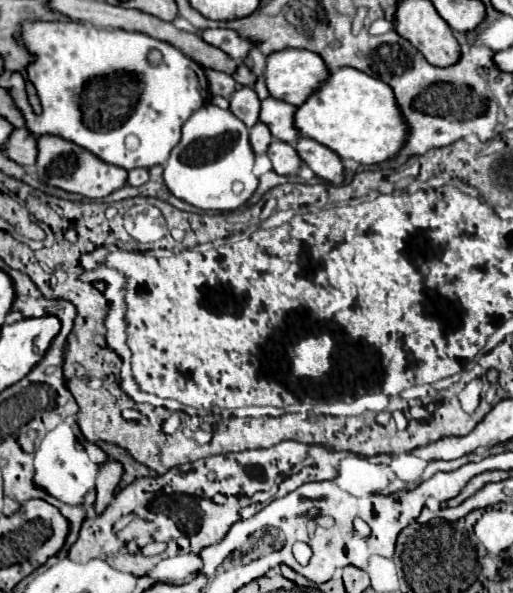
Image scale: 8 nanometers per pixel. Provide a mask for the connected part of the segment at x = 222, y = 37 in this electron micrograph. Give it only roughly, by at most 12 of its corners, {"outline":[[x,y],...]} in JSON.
{"outline":[[204,29],[206,43],[236,63],[248,55],[250,41],[230,29]]}

